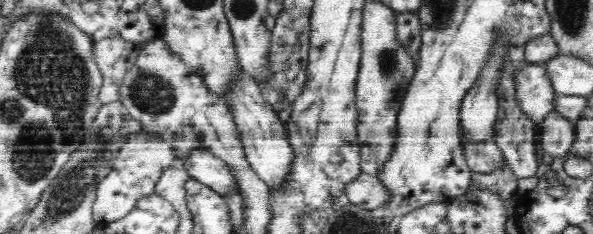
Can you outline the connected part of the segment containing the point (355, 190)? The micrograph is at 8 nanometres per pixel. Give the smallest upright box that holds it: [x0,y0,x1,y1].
[347,172,394,209]

